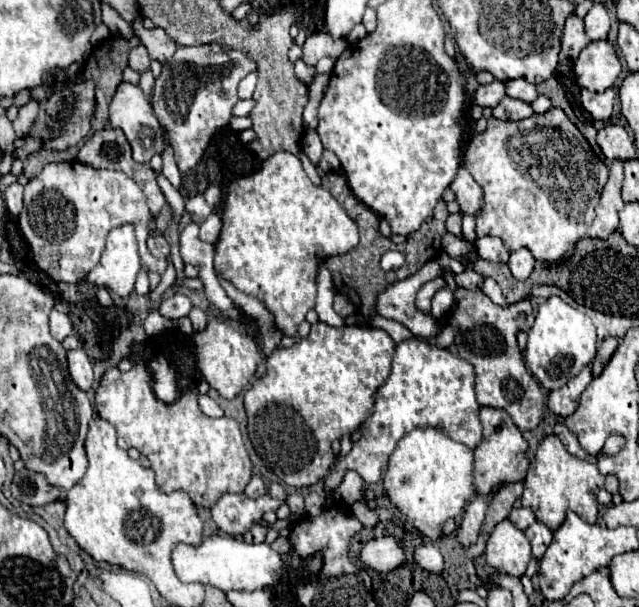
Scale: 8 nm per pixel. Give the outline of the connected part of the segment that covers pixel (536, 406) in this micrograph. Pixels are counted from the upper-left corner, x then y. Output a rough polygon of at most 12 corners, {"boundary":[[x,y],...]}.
{"boundary":[[457,288],[455,346],[475,368],[481,406],[519,430],[543,420],[517,330],[529,300],[507,308]]}

